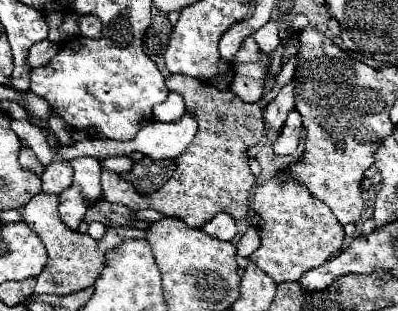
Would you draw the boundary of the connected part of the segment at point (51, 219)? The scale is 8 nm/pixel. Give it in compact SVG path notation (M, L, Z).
M36 194L22 208L22 214L24 214L24 222L42 238L48 250L48 264L36 278L36 286L34 286L36 294L72 294L92 286L94 280L100 276L100 270L104 268L106 252L110 252L126 238L142 238L147 234L146 230L136 230L136 228L110 228L102 240L94 240L88 234L72 232L60 220L58 194Z

